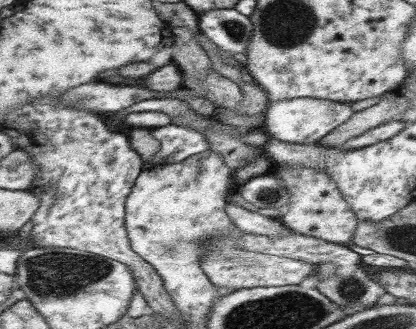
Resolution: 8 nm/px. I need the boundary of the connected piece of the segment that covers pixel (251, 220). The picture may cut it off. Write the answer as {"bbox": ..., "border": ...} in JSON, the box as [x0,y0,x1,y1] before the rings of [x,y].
{"bbox":[226,202,294,237],"border":[[[232,202],[227,203],[226,212],[231,218],[231,222],[242,233],[260,233],[260,235],[268,235],[270,237],[294,233],[286,229],[280,219],[266,217]]]}

